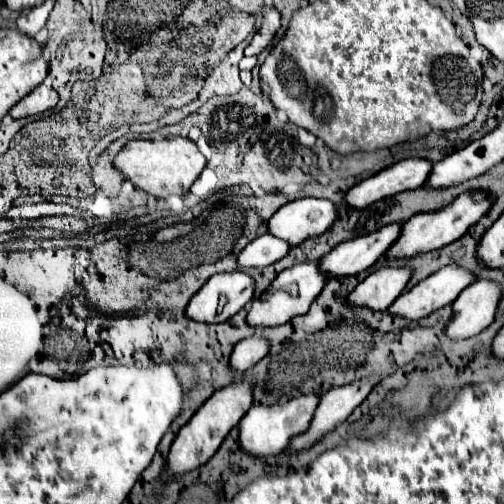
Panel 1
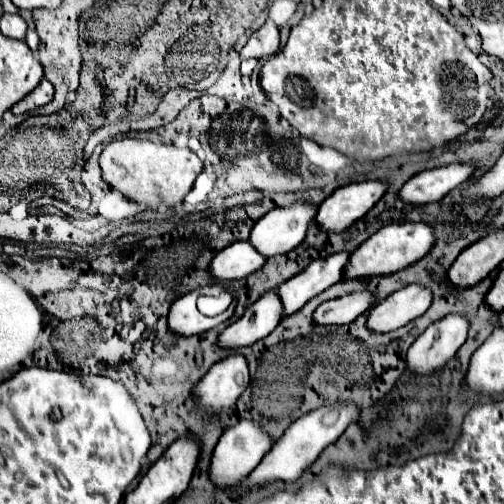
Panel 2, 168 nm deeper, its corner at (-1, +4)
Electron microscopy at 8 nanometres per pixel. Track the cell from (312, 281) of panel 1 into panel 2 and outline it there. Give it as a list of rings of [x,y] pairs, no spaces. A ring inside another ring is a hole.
[[[275,289],[267,291],[257,303],[253,303],[241,319],[231,323],[219,333],[219,347],[237,349],[253,345],[267,337],[281,321],[281,303]]]

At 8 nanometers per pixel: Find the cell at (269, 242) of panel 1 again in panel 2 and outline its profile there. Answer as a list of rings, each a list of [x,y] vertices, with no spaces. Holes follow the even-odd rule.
[[[235,241],[221,249],[209,263],[209,271],[217,281],[235,281],[263,267],[265,257],[259,255],[247,241]]]

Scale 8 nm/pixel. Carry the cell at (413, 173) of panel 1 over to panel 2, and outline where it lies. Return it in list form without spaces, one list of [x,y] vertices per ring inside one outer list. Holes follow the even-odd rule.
[[[381,181],[343,185],[321,203],[315,221],[323,231],[345,231],[381,199],[385,189],[387,185]]]

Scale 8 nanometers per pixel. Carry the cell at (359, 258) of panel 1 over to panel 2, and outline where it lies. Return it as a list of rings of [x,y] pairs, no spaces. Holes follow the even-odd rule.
[[[335,253],[327,259],[317,259],[307,265],[299,275],[277,287],[283,303],[283,317],[299,311],[309,299],[323,293],[343,277],[343,267],[349,261],[349,253]]]

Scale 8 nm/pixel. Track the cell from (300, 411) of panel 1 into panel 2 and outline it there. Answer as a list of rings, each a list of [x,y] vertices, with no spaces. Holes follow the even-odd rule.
[[[243,419],[235,427],[225,429],[211,457],[211,479],[215,479],[215,487],[237,487],[237,483],[257,467],[257,463],[269,449],[271,437],[255,421]]]

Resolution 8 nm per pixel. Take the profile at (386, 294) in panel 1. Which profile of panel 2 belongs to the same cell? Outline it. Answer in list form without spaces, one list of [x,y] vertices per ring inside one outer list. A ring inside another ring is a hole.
[[[353,293],[341,299],[331,299],[321,303],[315,309],[313,323],[315,325],[347,325],[355,321],[365,309],[373,305],[375,297],[371,293]]]

